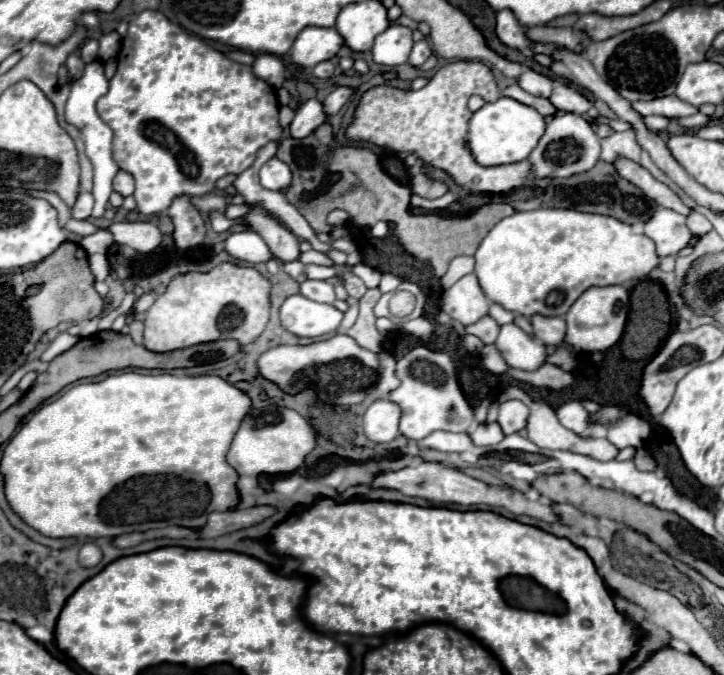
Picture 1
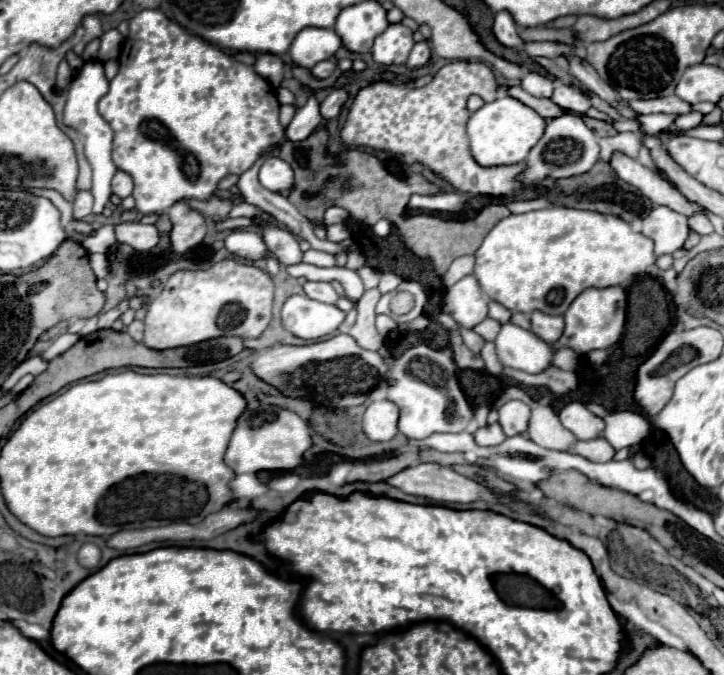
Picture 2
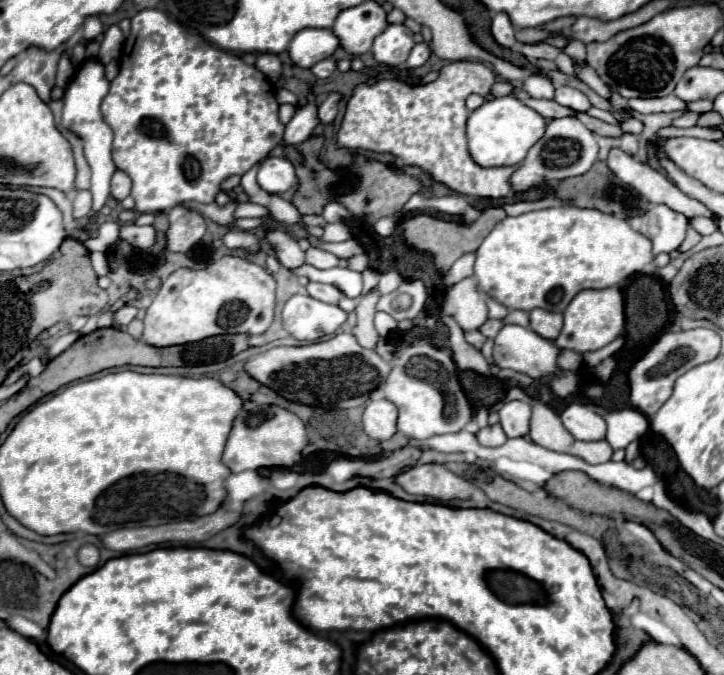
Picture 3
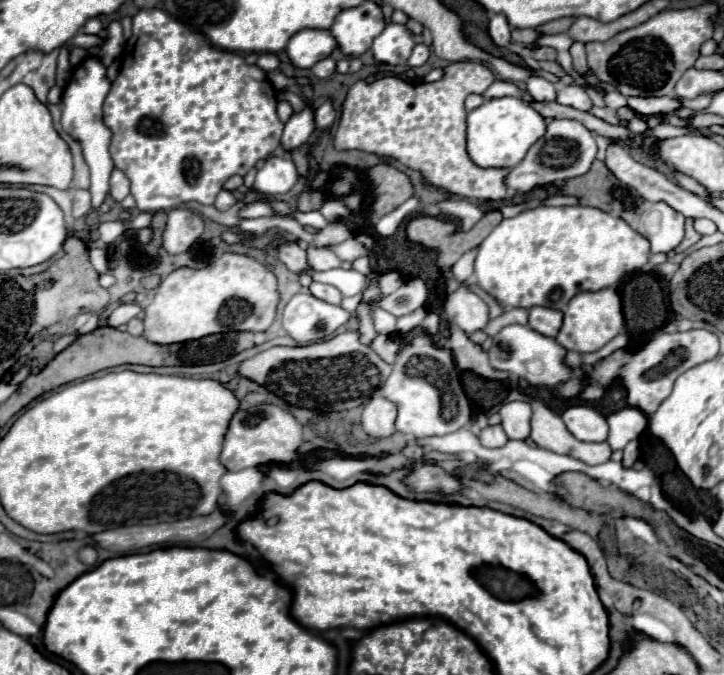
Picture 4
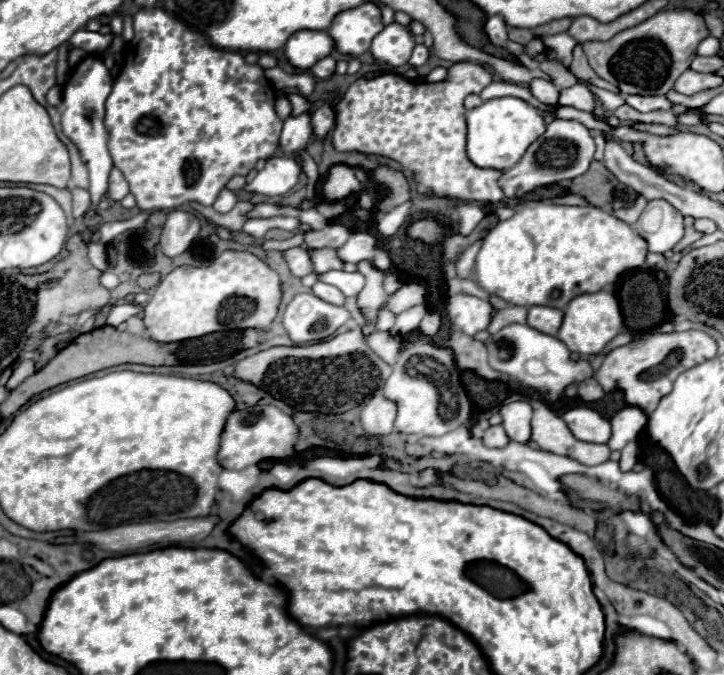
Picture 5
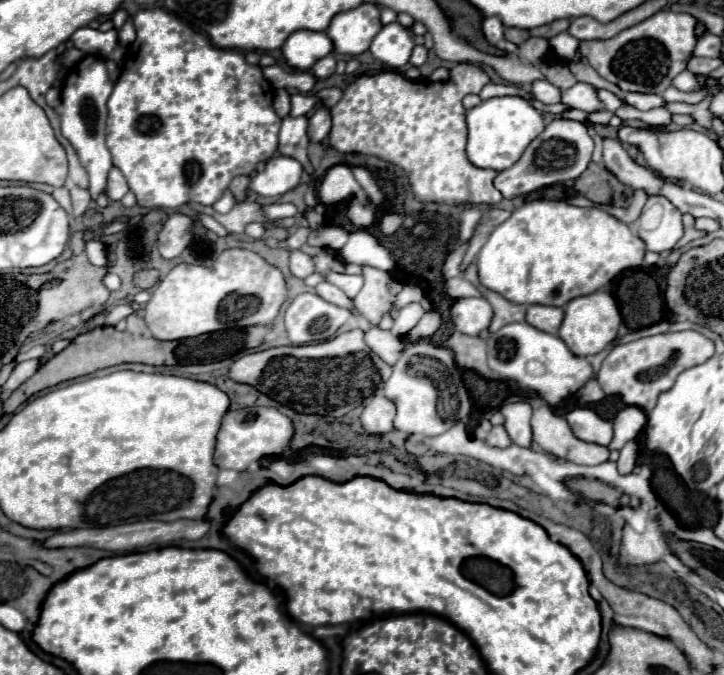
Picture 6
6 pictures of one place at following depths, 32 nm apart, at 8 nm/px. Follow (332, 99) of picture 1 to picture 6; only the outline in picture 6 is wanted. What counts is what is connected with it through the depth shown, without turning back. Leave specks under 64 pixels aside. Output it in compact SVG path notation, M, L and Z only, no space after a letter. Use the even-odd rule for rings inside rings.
M322 106L322 108L318 108L318 110L310 116L310 132L308 132L308 134L310 134L310 140L312 140L312 142L324 140L324 138L328 136L330 128L332 128L330 108Z

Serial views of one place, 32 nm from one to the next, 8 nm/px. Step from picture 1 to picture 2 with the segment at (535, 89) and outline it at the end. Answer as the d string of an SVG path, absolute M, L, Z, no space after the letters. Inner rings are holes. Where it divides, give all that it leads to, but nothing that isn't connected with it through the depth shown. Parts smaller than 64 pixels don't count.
M530 72L526 74L522 80L520 80L520 86L530 92L532 96L538 96L538 98L550 98L552 96L552 90L554 90L554 84L550 78L546 76L540 76L536 72Z

